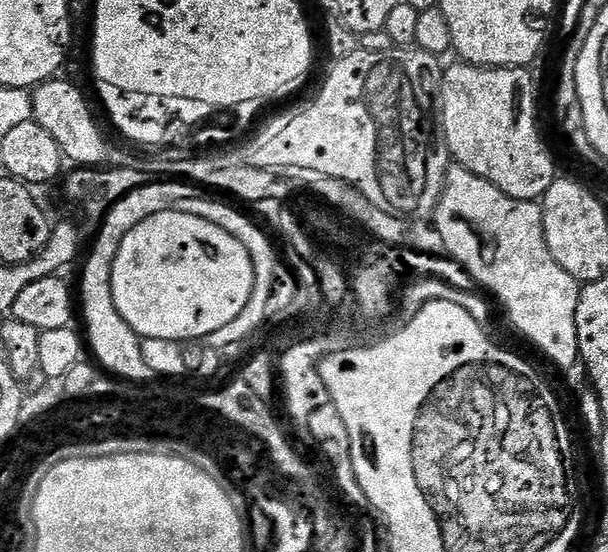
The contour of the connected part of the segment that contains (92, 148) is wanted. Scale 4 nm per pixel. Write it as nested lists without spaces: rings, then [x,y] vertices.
[[[52,78],[34,89],[31,101],[33,102],[32,117],[49,134],[53,134],[57,146],[61,146],[64,157],[68,161],[72,160],[75,166],[99,166],[104,163],[107,156],[107,144],[103,141],[103,136],[99,133],[99,124],[95,121],[95,116],[91,113],[91,108],[87,105],[87,100],[83,97],[83,92],[75,84],[70,84],[67,80]]]

